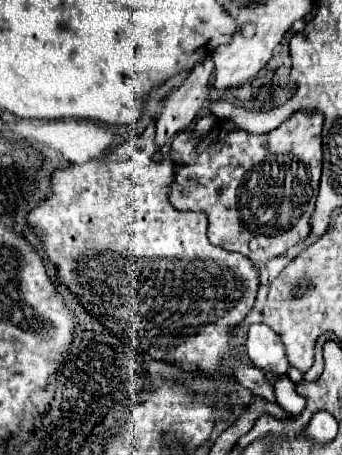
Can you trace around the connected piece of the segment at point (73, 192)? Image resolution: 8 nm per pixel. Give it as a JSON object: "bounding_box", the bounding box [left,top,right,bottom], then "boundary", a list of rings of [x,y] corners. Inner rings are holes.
{"bounding_box":[26,126,260,374],"boundary":[[[148,126],[136,140],[132,142],[126,142],[126,144],[120,144],[112,150],[108,150],[108,154],[102,154],[100,158],[92,158],[84,164],[68,164],[66,168],[56,168],[52,172],[52,194],[32,210],[32,214],[28,214],[26,218],[26,224],[38,234],[38,238],[42,240],[42,248],[44,248],[44,254],[46,258],[56,266],[56,278],[60,282],[64,282],[72,294],[80,300],[80,304],[84,306],[84,310],[90,314],[90,316],[100,316],[100,324],[104,326],[106,332],[110,332],[112,336],[116,336],[118,340],[138,340],[140,344],[140,350],[148,356],[152,356],[154,360],[164,360],[164,362],[176,362],[182,370],[186,372],[196,372],[196,370],[202,370],[202,372],[210,372],[210,374],[216,374],[218,372],[218,366],[222,362],[222,358],[228,356],[228,342],[230,342],[230,328],[236,326],[236,322],[242,322],[246,312],[252,308],[254,304],[254,298],[256,298],[256,290],[258,290],[258,284],[260,280],[256,278],[256,268],[254,264],[250,266],[250,260],[242,254],[236,254],[236,252],[224,252],[220,246],[212,246],[208,242],[208,236],[206,236],[206,230],[208,230],[208,218],[204,212],[180,212],[176,210],[172,204],[170,204],[170,182],[172,182],[172,176],[174,176],[174,168],[172,168],[172,162],[166,154],[164,148],[160,148],[156,144],[156,130],[154,126]],[[154,156],[164,156],[164,160],[154,160]],[[108,278],[118,278],[118,280],[126,280],[126,284],[108,284]],[[204,298],[206,302],[212,302],[212,300],[222,300],[224,302],[224,308],[194,308],[194,302]]]}

